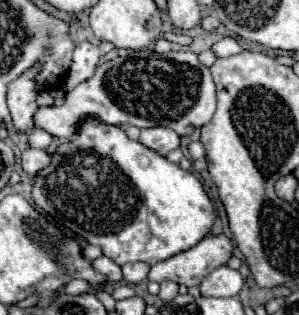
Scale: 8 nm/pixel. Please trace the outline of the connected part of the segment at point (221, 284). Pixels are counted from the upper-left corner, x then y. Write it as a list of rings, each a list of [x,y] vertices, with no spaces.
[[[229,266],[215,268],[209,276],[201,282],[201,296],[237,296],[243,286],[243,278],[239,270]]]

